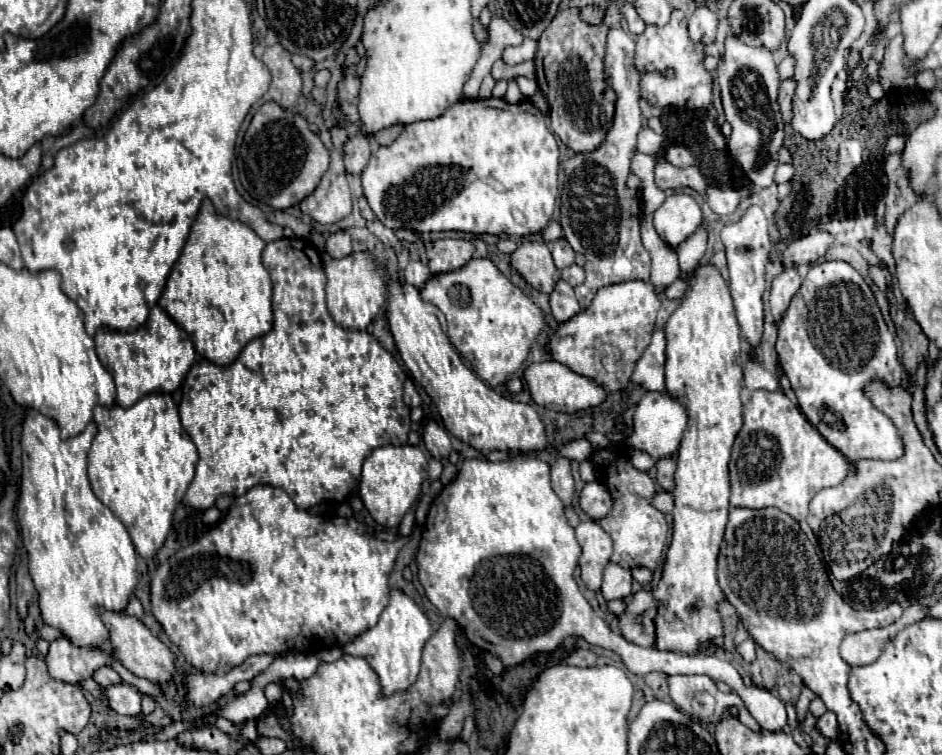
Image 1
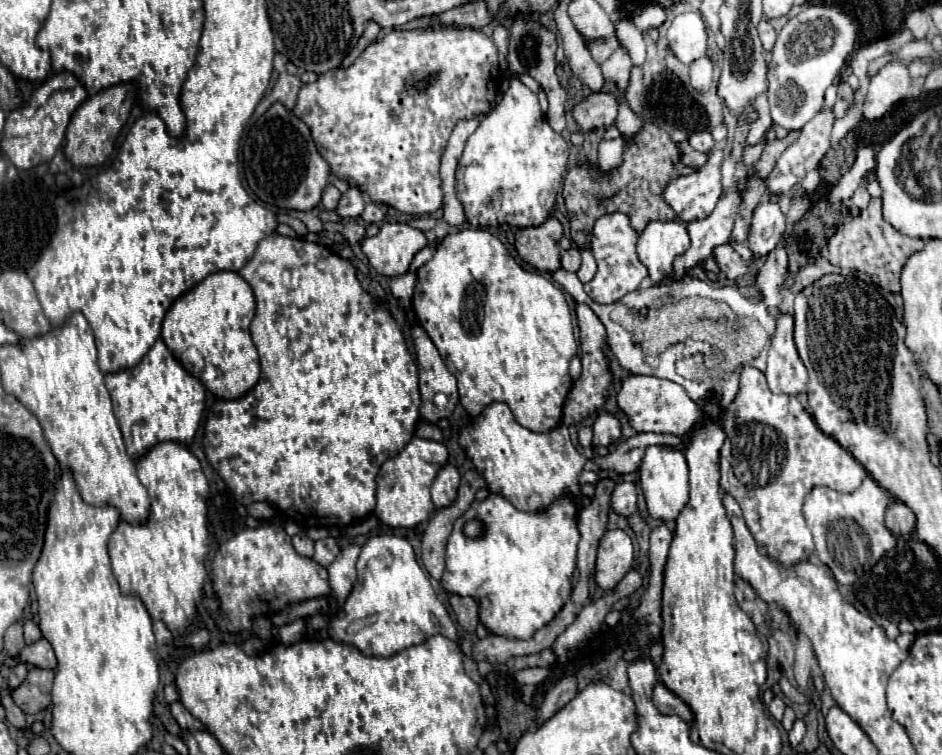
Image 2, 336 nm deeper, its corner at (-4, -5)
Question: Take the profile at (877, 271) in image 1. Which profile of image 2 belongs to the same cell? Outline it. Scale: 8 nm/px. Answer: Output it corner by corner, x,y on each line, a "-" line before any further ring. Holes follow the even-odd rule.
871,198
869,208
867,208
867,228
865,228
865,212
861,212
855,222
849,222
849,228
843,224
841,230
829,238
829,262
839,268
847,270
859,270
867,272
877,286
889,292
899,292
899,274
905,264
905,260
921,250
925,244
921,238
909,238
901,234
899,230
893,230
889,222
885,222
883,212
881,212
881,198
-
849,230
849,234
847,234

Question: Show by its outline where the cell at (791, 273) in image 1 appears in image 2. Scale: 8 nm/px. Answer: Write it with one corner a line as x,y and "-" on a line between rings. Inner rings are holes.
781,314
767,358
767,384
775,394
801,394
807,390
807,368
793,342
793,316

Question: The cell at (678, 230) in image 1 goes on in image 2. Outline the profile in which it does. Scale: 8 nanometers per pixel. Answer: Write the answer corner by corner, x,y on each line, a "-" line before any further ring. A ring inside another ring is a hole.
679,220
649,222
637,242
639,260
647,266
649,278
659,284
673,272
673,260
689,248
687,224

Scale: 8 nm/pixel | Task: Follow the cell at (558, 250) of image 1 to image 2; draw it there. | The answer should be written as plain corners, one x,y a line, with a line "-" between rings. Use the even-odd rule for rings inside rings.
571,246
569,250
563,250
561,252
561,266
567,272
577,272
579,266
581,266
581,252
579,252
579,248

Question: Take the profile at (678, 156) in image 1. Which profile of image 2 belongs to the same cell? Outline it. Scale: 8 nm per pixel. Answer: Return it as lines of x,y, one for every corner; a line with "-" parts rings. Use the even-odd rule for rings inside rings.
705,130
705,132
695,132
695,134
691,134
689,136
689,144
697,150
697,152
705,152
705,154
709,154
711,150
713,150
713,146
715,146
715,142
713,142
713,138
711,138
711,134

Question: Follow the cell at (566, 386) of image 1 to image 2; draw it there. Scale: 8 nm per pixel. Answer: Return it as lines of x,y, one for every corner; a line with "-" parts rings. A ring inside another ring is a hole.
627,376
617,394
617,408
629,418
629,424
635,432
685,436
703,420
701,406
693,402
679,384
655,376

